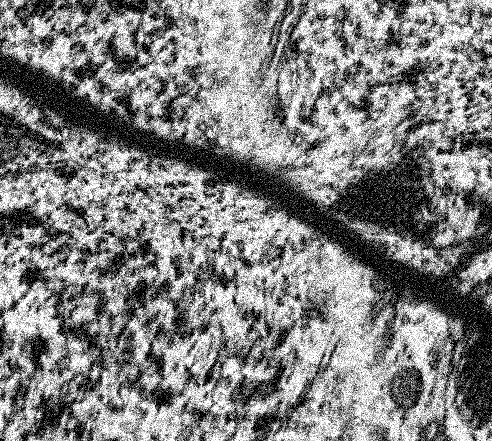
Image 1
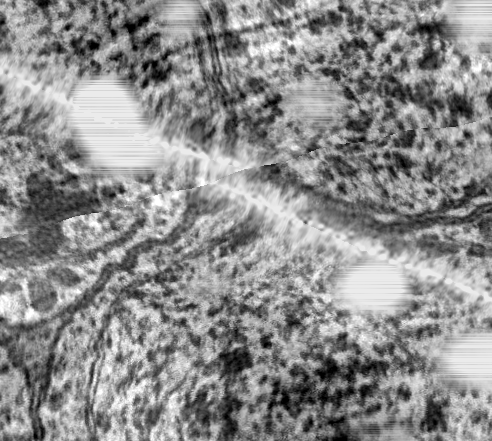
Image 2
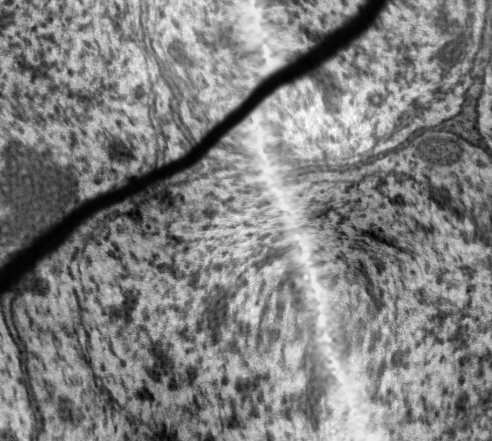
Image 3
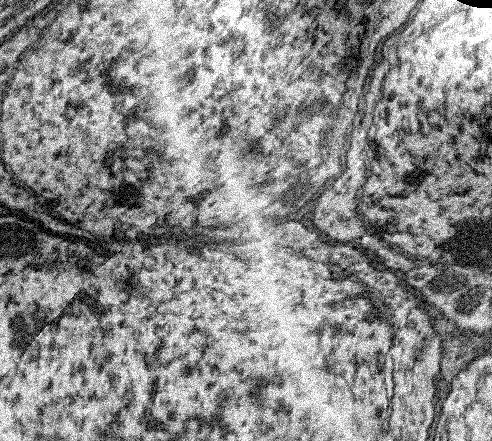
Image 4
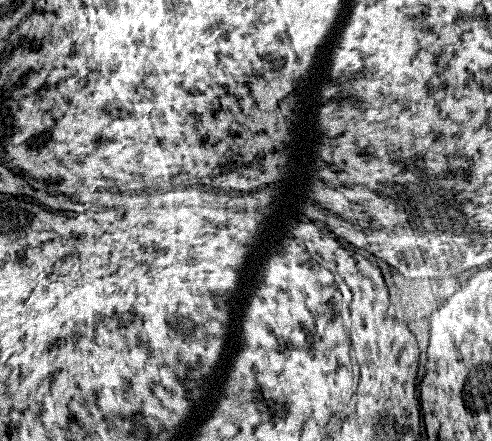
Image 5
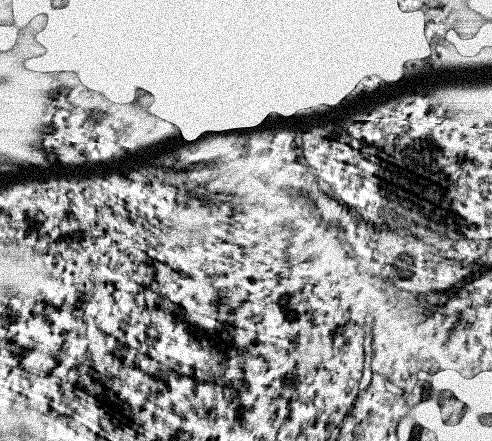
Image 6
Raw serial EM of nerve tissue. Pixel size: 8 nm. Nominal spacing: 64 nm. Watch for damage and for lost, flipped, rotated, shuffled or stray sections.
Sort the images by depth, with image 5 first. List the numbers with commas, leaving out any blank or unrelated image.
5, 3, 6, 2, 4, 1

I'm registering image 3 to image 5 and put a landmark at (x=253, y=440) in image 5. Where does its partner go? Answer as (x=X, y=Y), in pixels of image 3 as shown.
(x=179, y=395)

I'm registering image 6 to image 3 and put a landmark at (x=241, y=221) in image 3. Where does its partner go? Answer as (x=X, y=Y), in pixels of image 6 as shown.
(x=194, y=249)

